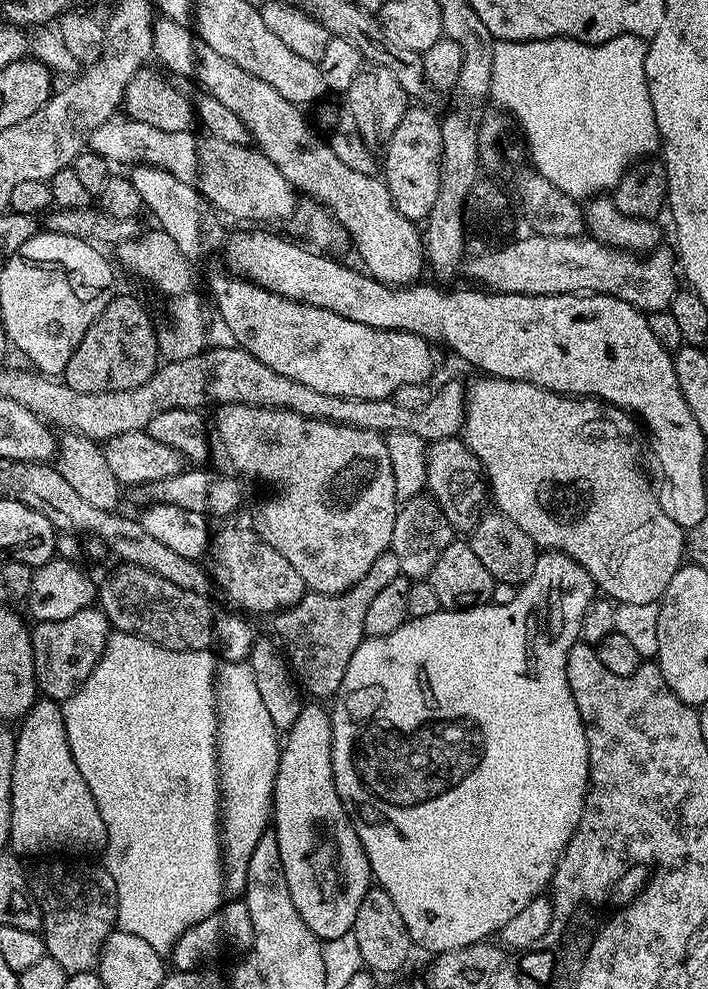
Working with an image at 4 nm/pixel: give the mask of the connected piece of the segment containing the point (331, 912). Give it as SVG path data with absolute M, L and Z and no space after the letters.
M305 703L294 726L286 730L274 782L272 810L290 898L294 898L298 914L302 914L302 922L323 942L351 932L354 914L358 914L358 906L374 881L362 842L358 842L358 834L334 786L332 718L329 709L320 704L323 703Z

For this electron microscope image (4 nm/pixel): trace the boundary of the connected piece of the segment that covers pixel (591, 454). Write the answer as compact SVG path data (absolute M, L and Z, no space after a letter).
M480 378L473 388L469 387L466 392L466 407L464 410L464 426L462 439L468 449L478 458L478 462L484 467L484 474L490 489L491 503L503 516L508 516L530 538L540 550L551 550L553 553L565 552L574 562L578 562L590 574L590 578L596 583L597 589L607 599L616 604L629 604L630 602L642 602L654 604L664 595L666 586L686 556L686 532L679 528L666 514L666 510L660 504L658 492L652 489L644 468L640 465L640 444L635 440L638 424L633 417L629 416L622 408L616 408L599 398L577 398L571 394L552 392L548 388L540 388L531 384L528 380L502 380L499 378Z

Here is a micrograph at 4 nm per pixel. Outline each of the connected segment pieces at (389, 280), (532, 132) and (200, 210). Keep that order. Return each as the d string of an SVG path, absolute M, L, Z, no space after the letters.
M160 18L153 23L152 50L155 59L160 59L169 73L196 79L203 91L214 94L218 102L242 118L255 147L282 170L293 188L306 192L310 195L307 197L322 205L340 223L347 239L356 243L359 263L368 275L393 286L407 286L421 279L420 271L426 268L421 229L394 206L390 190L379 175L358 174L358 170L350 170L350 166L338 162L338 154L334 154L327 139L320 137L321 133L315 127L312 129L300 113L301 105L282 98L271 84L254 78L254 74L246 74L242 66L234 66L230 58L222 58L202 38L173 20Z
M619 36L605 44L583 44L577 40L498 40L492 45L492 91L491 99L497 100L514 119L520 123L524 131L524 140L528 143L528 152L532 155L531 167L546 178L558 190L568 196L591 198L615 189L624 173L636 163L661 151L660 131L654 118L654 106L650 102L650 90L646 86L646 54L648 45L643 36Z
M138 164L131 169L130 178L134 182L134 190L138 190L138 198L145 209L152 211L155 223L174 238L178 250L190 262L196 262L199 256L208 256L225 247L226 231L220 225L221 217L212 203L194 186L174 178L174 174L166 174L166 170L158 170L149 164Z

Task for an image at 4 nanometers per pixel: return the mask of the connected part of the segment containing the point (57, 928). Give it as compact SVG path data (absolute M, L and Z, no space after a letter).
M56 858L53 864L44 864L36 873L28 876L28 884L32 887L34 898L44 915L42 935L44 951L54 958L62 970L73 972L91 972L100 963L102 946L108 935L117 927L116 922L116 883L110 878L107 867L96 864L63 864L63 859Z

